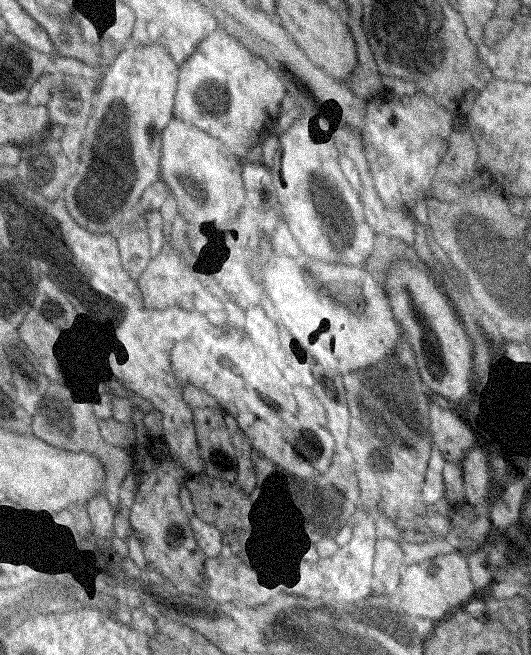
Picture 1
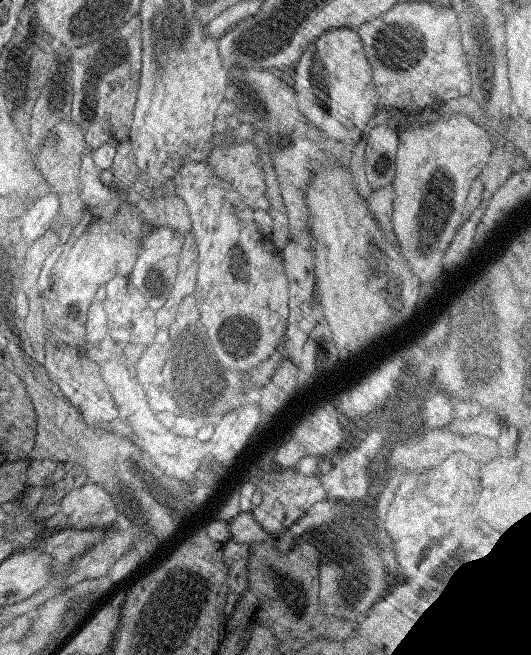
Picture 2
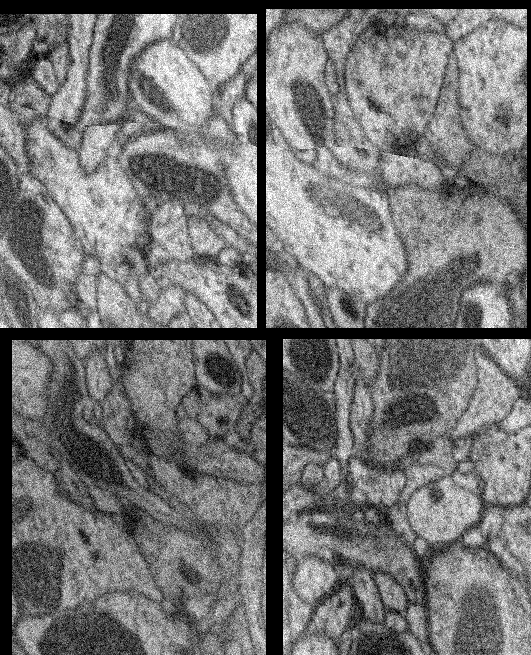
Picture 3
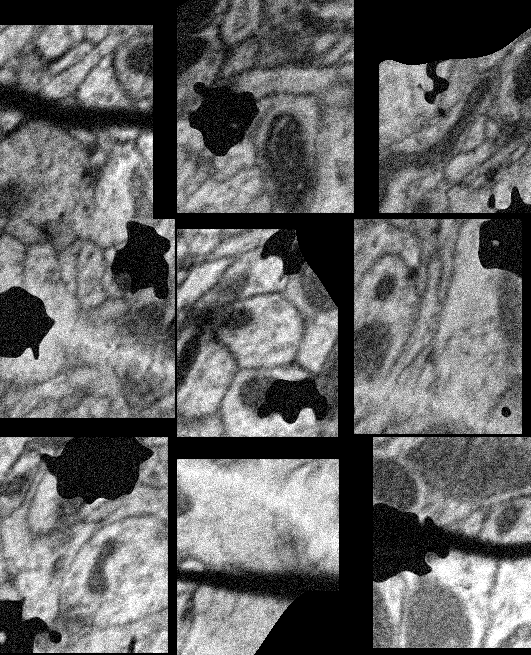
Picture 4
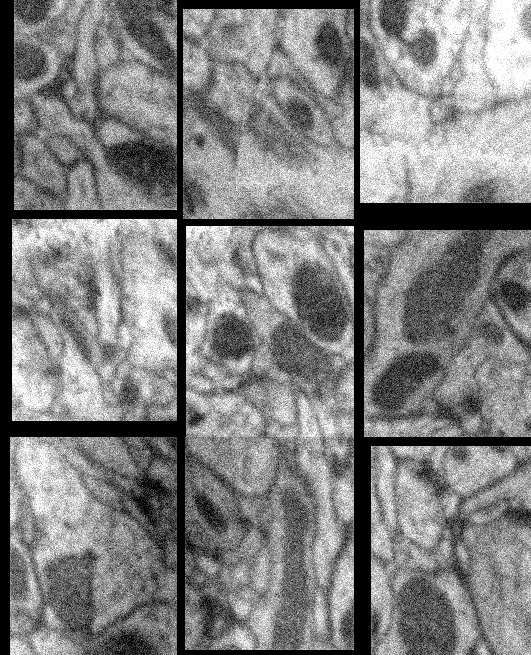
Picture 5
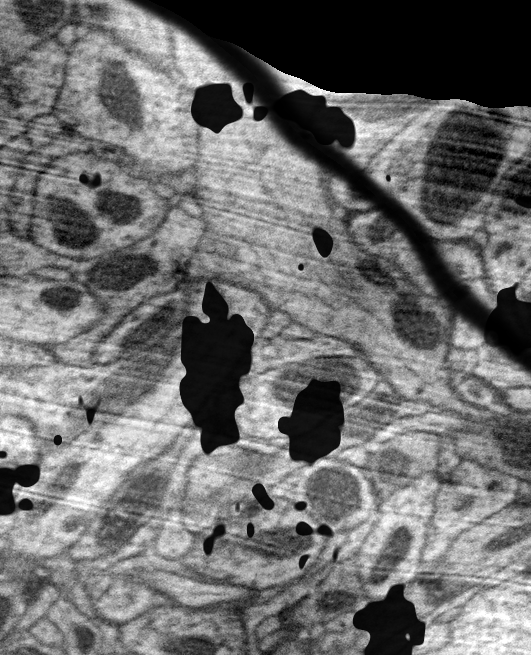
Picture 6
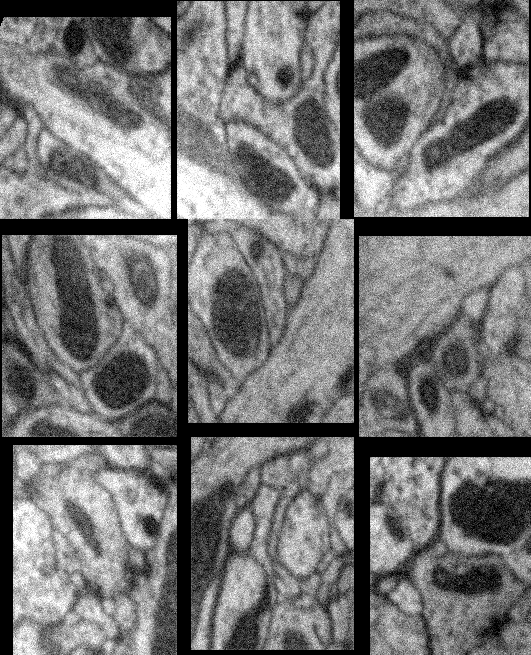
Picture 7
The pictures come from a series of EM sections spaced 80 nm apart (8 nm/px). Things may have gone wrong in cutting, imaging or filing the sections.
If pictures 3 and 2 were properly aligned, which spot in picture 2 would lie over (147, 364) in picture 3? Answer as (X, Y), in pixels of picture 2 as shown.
(98, 224)

